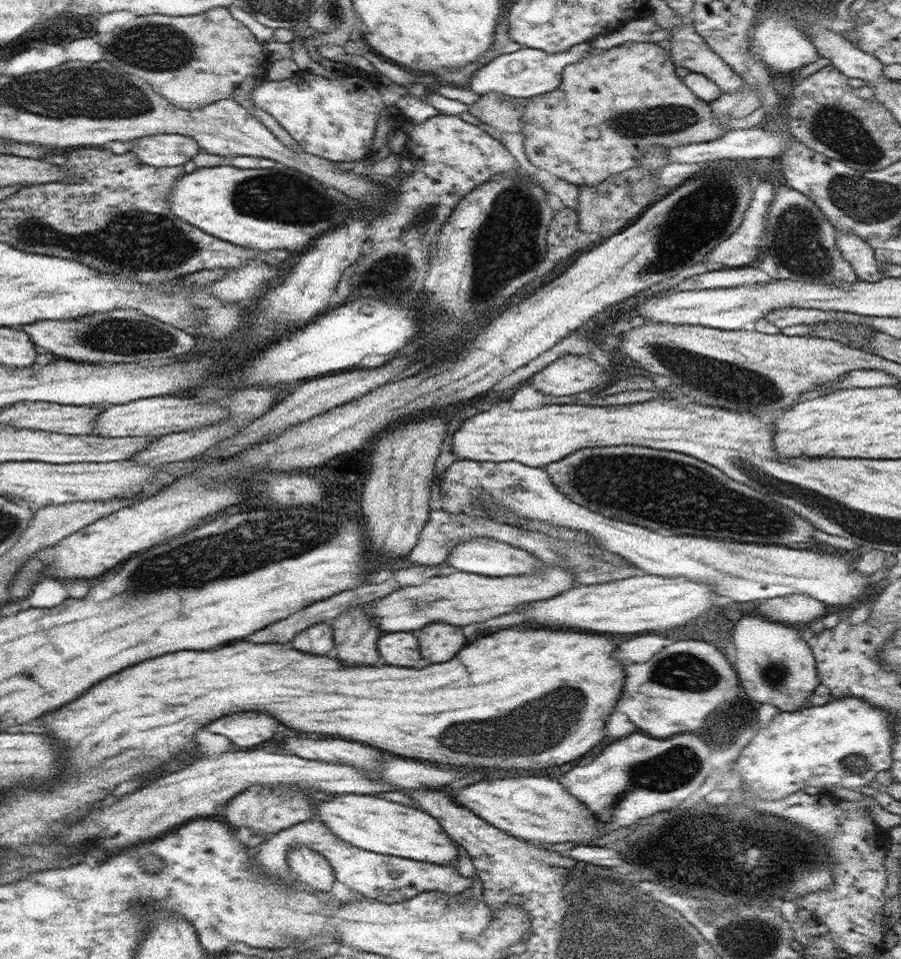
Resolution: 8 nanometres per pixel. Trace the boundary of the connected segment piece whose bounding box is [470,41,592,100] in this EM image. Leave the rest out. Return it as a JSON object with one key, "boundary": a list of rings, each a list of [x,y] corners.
{"boundary":[[[590,42],[576,44],[571,50],[562,53],[546,53],[536,48],[522,48],[512,54],[496,55],[492,62],[476,71],[471,78],[471,90],[483,96],[490,91],[499,92],[504,96],[530,100],[537,95],[552,92],[562,81],[564,70],[570,64],[576,64],[589,56],[592,49]]]}

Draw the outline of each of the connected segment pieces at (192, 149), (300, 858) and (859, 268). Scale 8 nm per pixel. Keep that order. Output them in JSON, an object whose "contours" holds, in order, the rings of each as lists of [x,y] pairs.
{"contours":[[[[158,133],[134,139],[132,151],[144,164],[155,168],[184,165],[202,148],[192,136]]],[[[290,847],[286,854],[288,866],[296,875],[296,880],[316,891],[331,890],[336,873],[326,857],[308,847]]],[[[852,232],[839,235],[837,246],[846,262],[849,262],[850,266],[854,268],[860,281],[873,283],[878,282],[883,277],[883,273],[878,270],[876,259],[874,259],[874,249],[860,236],[856,236]]]]}

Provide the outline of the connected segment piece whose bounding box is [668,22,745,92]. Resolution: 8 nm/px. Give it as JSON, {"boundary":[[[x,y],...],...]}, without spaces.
{"boundary":[[[687,23],[669,31],[672,34],[671,52],[673,63],[690,71],[704,74],[714,80],[723,92],[744,87],[744,80],[736,74],[718,54],[695,32],[695,25]]]}

